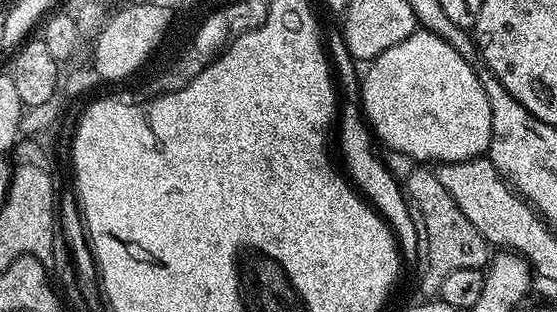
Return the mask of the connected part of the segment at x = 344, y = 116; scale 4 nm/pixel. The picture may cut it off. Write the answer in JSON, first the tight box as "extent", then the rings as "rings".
{"extent":[335,103,419,264],"rings":[[[347,103],[340,107],[337,114],[337,125],[335,136],[339,138],[339,148],[343,158],[342,167],[352,182],[352,185],[364,196],[369,204],[390,225],[392,232],[396,235],[396,243],[400,247],[402,259],[411,264],[418,263],[419,247],[417,246],[417,232],[413,224],[412,216],[409,214],[406,196],[403,195],[402,187],[389,172],[388,168],[379,160],[373,152],[370,140],[373,140],[370,127],[366,117],[358,103]]]}

